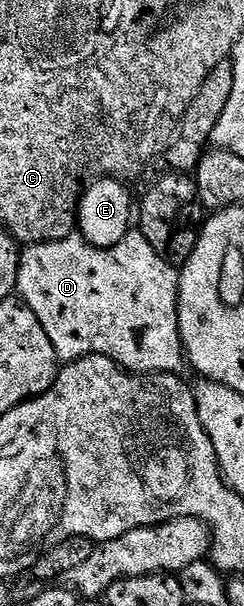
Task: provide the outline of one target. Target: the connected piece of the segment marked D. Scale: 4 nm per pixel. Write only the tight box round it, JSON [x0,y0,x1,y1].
[16,232,185,376]

